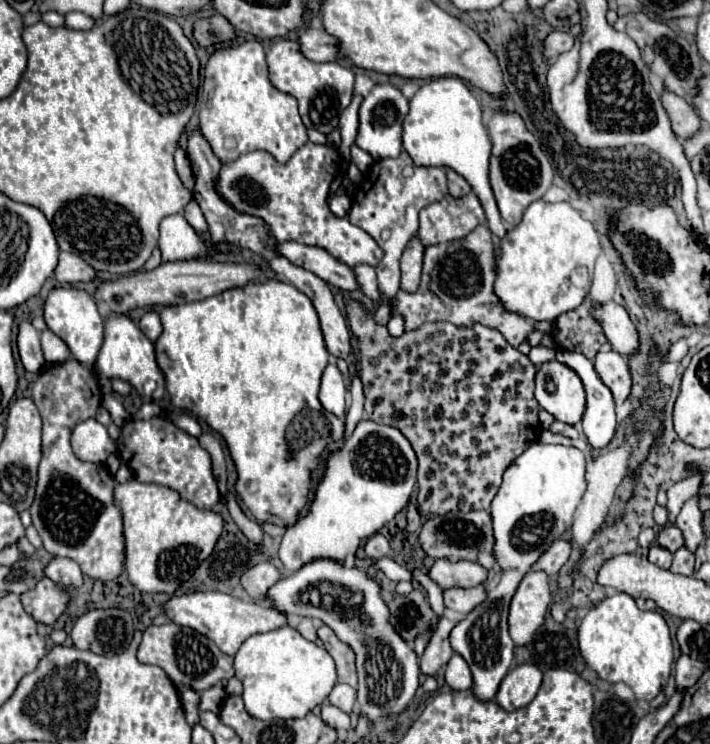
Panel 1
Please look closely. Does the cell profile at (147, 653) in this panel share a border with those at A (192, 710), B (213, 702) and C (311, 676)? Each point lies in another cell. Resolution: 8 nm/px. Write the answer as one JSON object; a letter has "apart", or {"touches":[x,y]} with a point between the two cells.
{"A":{"touches":[189,686]},"B":{"touches":[211,686]},"C":{"touches":[234,666]}}

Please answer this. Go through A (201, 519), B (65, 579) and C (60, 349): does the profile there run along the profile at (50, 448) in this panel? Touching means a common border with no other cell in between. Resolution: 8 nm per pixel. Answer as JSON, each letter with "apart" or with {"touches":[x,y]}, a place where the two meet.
{"A":{"touches":[122,526]},"B":{"touches":[69,558]},"C":{"touches":[58,362]}}

